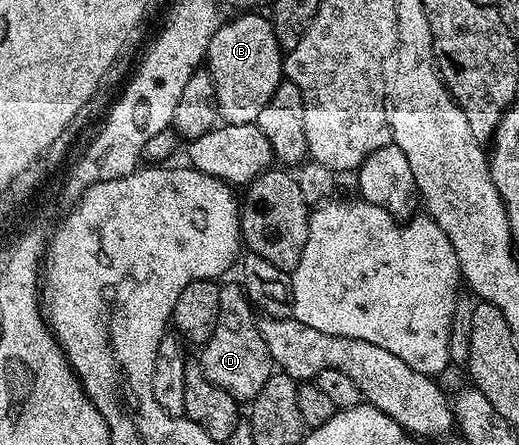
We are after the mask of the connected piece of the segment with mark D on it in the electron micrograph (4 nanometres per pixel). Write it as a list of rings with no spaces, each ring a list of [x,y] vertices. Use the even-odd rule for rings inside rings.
[[[225,282],[218,293],[216,328],[207,343],[203,344],[201,351],[204,352],[198,356],[206,377],[214,381],[218,389],[226,389],[226,393],[230,393],[230,397],[237,401],[255,399],[262,385],[266,385],[266,381],[274,373],[270,349],[266,349],[266,341],[262,341],[262,333],[256,324],[257,318],[257,312],[248,302],[243,286],[239,282]]]

